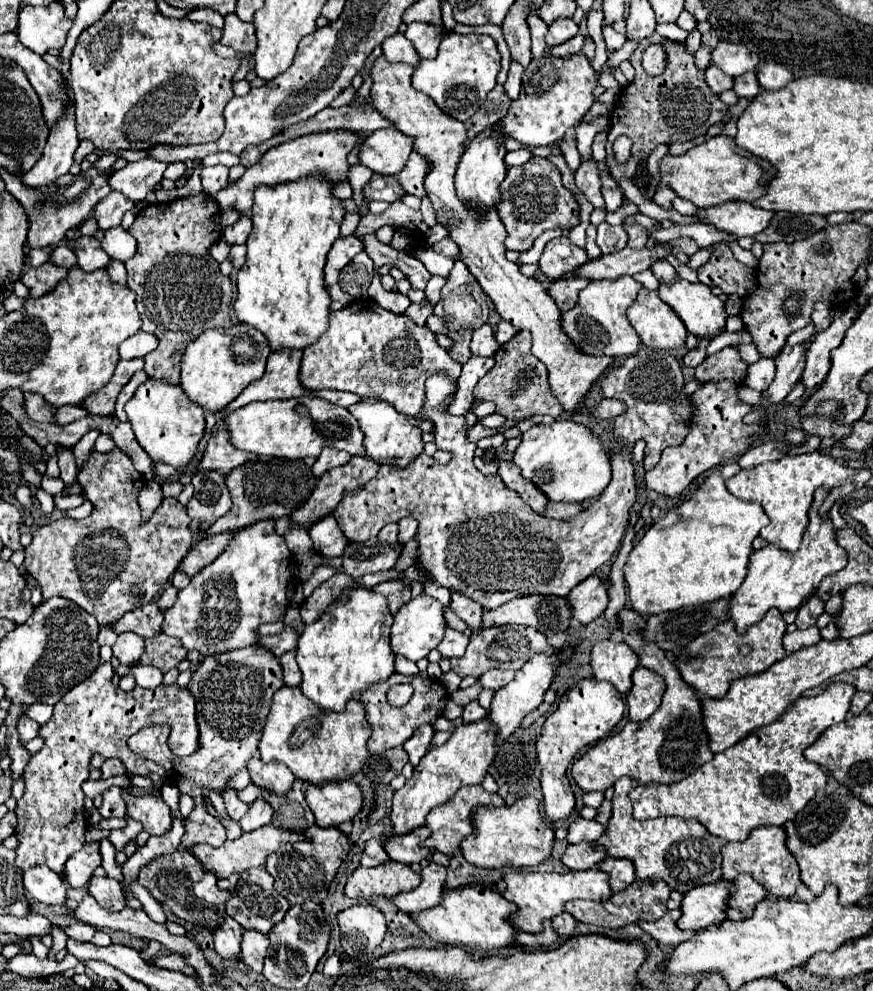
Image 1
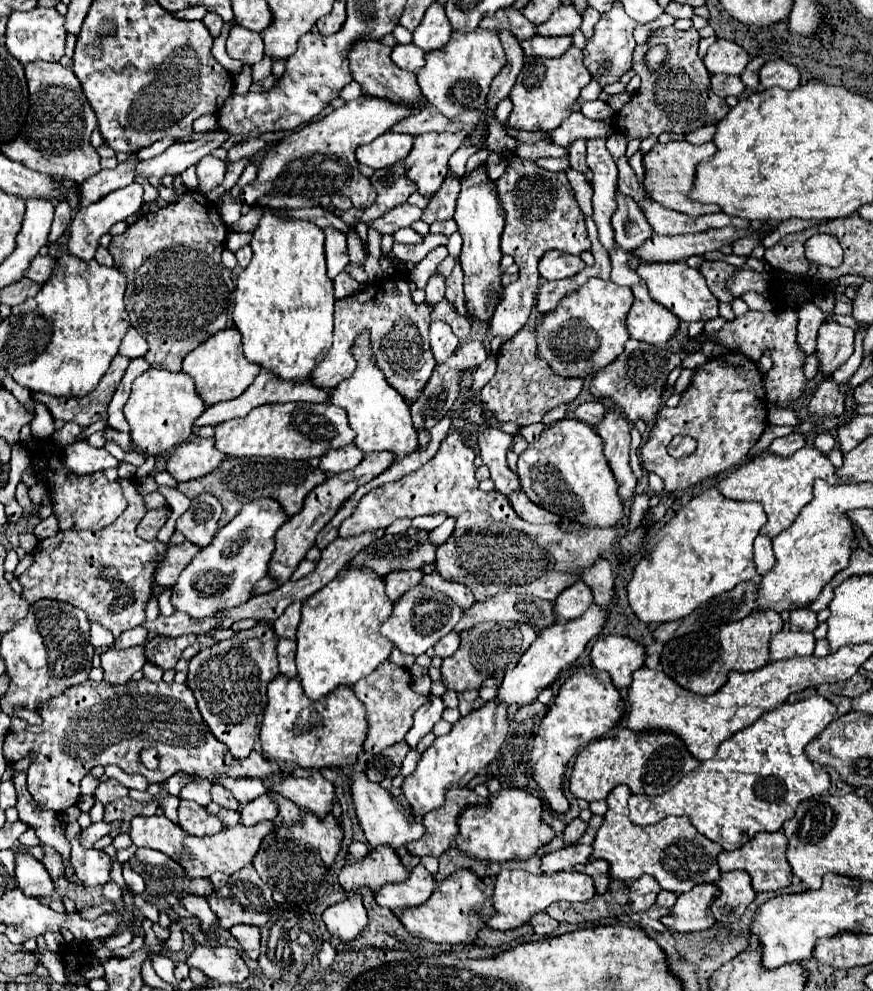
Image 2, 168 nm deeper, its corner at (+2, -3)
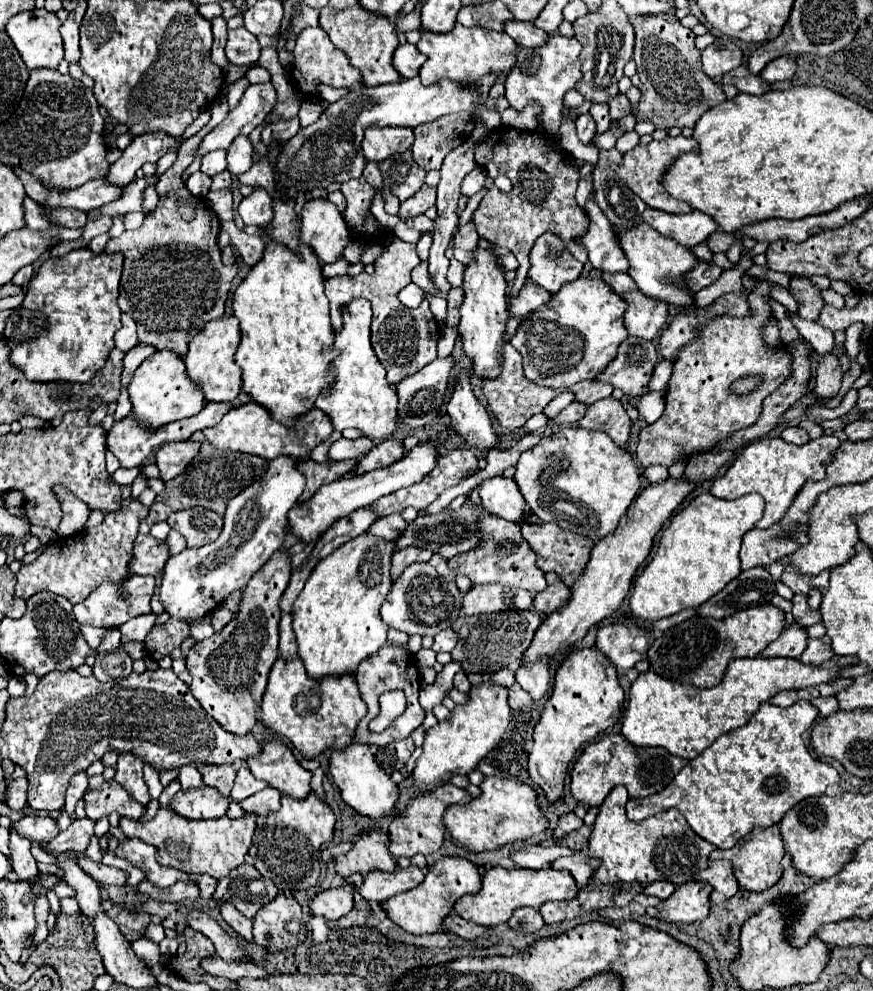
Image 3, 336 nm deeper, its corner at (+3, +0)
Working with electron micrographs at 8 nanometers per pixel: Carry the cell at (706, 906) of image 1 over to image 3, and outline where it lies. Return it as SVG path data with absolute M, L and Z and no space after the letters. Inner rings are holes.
M688 881L656 907L648 907L646 913L676 925L702 921L710 911L710 891L712 887L706 881Z

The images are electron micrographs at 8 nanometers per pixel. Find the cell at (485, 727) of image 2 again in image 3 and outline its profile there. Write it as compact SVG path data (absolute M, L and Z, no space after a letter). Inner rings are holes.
M484 679L478 685L472 685L468 693L468 703L456 705L450 719L438 721L434 727L426 729L424 735L424 753L420 755L414 769L414 783L422 791L432 791L444 785L452 773L466 775L498 745L506 727L510 723L510 705L508 689Z

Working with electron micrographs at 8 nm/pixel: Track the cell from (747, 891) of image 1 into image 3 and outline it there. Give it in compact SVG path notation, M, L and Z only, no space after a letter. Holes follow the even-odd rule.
M726 859L708 861L708 867L702 869L700 875L696 875L696 879L704 879L712 885L712 893L710 893L712 903L722 903L728 897L736 895L740 889L732 873L732 863Z

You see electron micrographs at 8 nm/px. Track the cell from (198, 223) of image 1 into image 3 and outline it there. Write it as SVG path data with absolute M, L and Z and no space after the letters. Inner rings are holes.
M219 95L211 107L211 118L206 126L195 135L184 140L179 147L174 164L162 174L156 191L158 207L146 215L144 225L136 231L124 231L120 237L110 239L106 249L120 249L124 255L124 271L120 281L118 307L132 315L138 325L138 337L146 345L156 345L156 349L170 349L184 357L188 341L176 343L168 335L190 335L190 339L212 319L224 315L228 291L232 279L238 273L238 265L226 267L220 259L218 231L220 221L210 211L202 199L190 195L188 189L177 189L174 182L180 182L181 173L195 158L199 143L205 135L220 124L229 113L229 106L224 95ZM180 199L192 201L196 205L196 217L184 221L176 211Z

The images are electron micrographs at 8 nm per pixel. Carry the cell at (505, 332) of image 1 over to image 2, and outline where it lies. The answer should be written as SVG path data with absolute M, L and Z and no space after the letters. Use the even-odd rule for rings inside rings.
M515 158L509 164L507 172L499 180L495 180L495 186L505 210L501 252L515 258L515 264L519 266L519 280L515 284L505 286L503 298L489 322L489 332L493 338L509 340L527 324L527 318L531 314L539 288L537 262L541 260L541 256L553 248L565 250L569 254L579 254L583 250L589 250L591 244L587 240L585 216L573 196L565 172L541 170L531 160Z

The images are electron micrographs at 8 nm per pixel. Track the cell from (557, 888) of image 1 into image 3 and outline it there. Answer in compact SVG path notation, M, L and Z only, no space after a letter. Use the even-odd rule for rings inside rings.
M488 867L488 871L482 877L482 889L474 895L464 895L456 901L454 911L476 925L482 927L494 927L500 923L506 923L510 913L518 907L534 907L538 909L542 903L548 901L562 901L562 899L572 899L576 897L578 887L572 881L572 875L568 871L556 871L556 869L540 869L540 871L530 871L530 869L504 869L504 867Z

